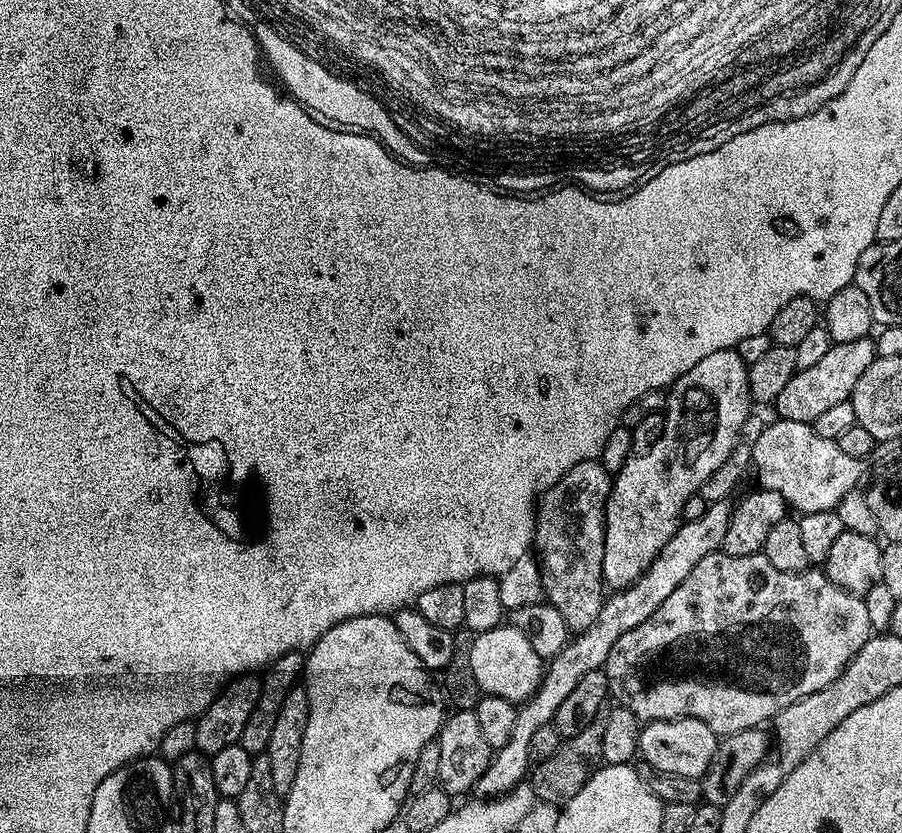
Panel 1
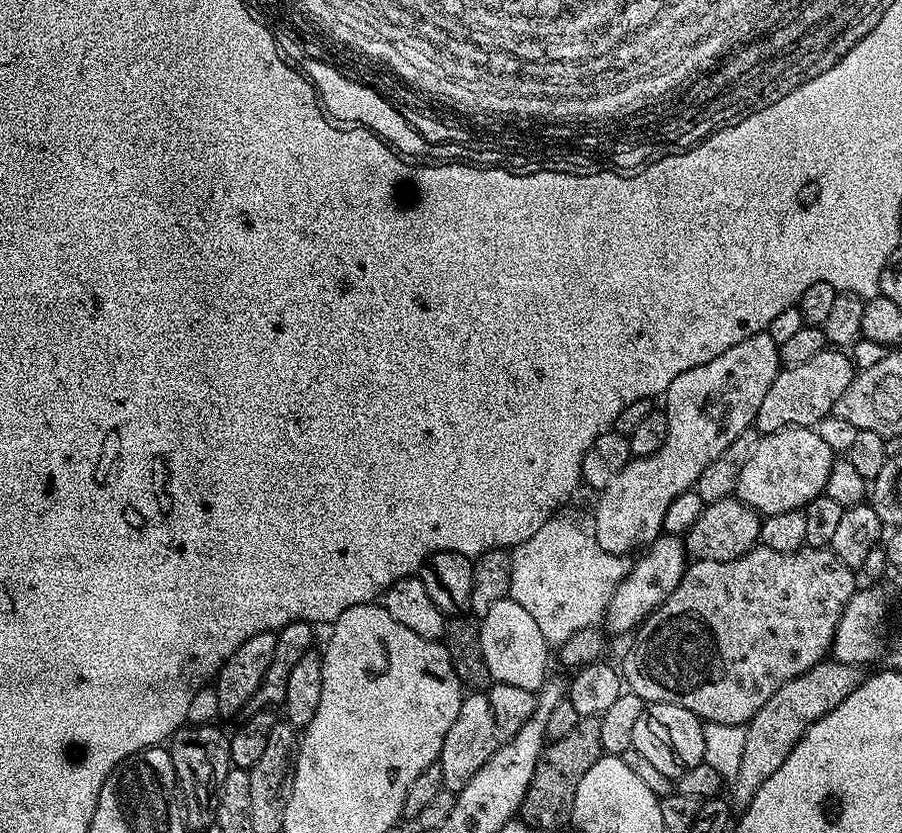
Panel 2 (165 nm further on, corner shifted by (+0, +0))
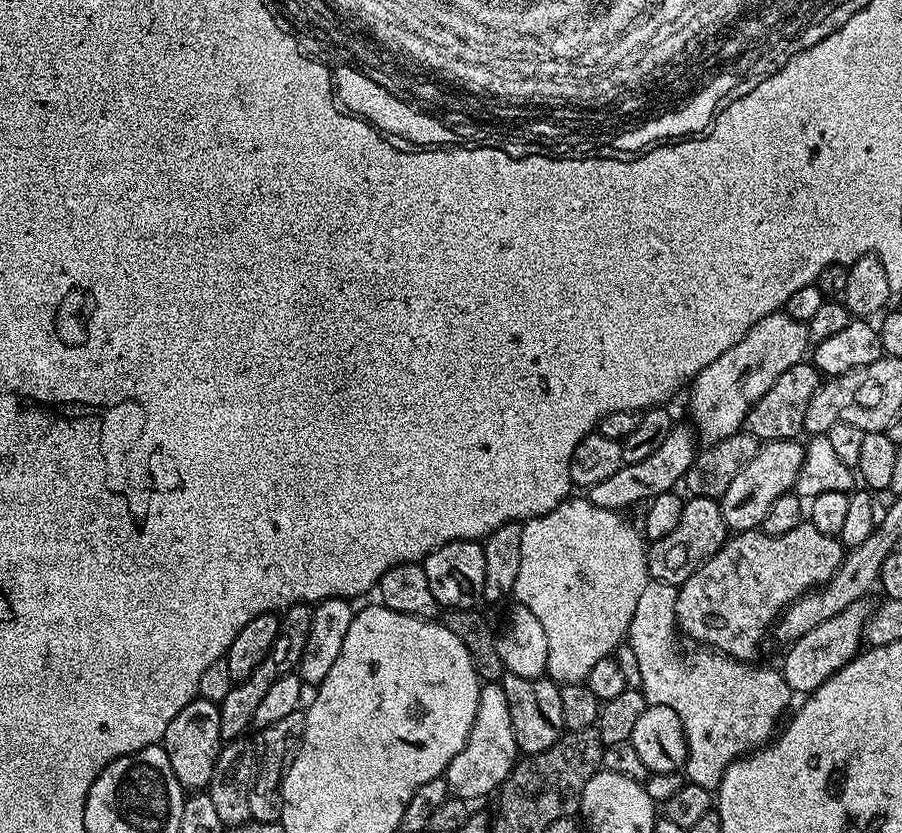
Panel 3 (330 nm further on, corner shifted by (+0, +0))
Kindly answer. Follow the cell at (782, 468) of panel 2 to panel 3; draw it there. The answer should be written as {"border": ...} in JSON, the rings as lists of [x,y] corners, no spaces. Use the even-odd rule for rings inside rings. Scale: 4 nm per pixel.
{"border":[[[799,439],[761,443],[750,466],[746,466],[746,470],[742,470],[742,474],[738,474],[734,482],[730,482],[730,490],[726,490],[726,494],[718,501],[729,533],[739,534],[759,529],[772,503],[795,489],[803,461],[804,444]]]}

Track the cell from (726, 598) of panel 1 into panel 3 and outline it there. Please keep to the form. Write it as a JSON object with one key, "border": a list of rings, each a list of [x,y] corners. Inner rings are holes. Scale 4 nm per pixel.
{"border":[[[802,522],[786,534],[768,536],[761,530],[733,535],[712,557],[698,568],[684,584],[679,585],[676,602],[676,627],[689,636],[692,642],[711,646],[735,660],[752,662],[760,652],[764,635],[776,623],[776,617],[799,596],[805,596],[813,588],[828,583],[844,560],[845,547],[835,536],[827,536],[814,530],[811,522]]]}

